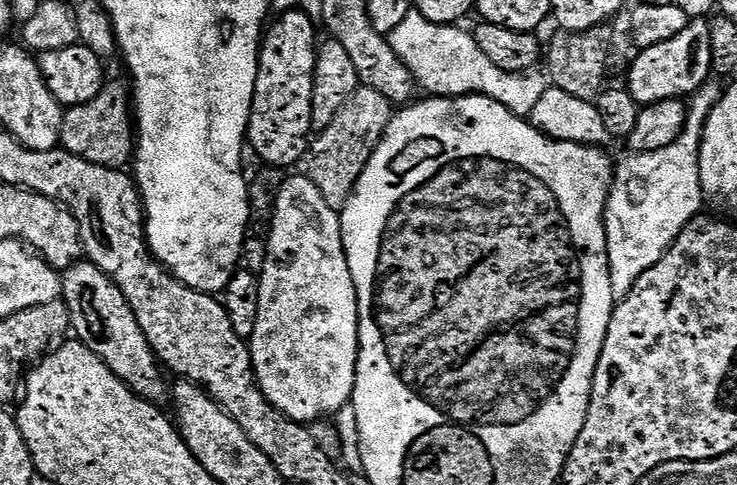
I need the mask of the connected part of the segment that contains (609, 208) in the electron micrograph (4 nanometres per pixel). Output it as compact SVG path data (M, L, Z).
M705 84L691 97L684 133L674 143L662 150L637 151L637 156L615 165L610 180L610 202L604 205L604 229L613 297L627 296L634 282L650 266L660 261L669 245L676 240L680 229L697 215L696 199L701 199L702 193L696 157L700 151L704 120L720 99L721 89L715 88L714 84Z

